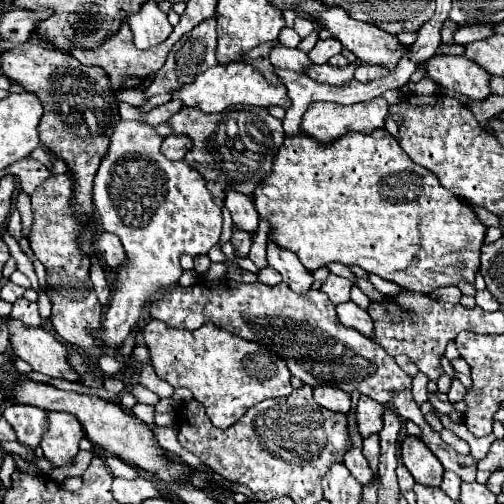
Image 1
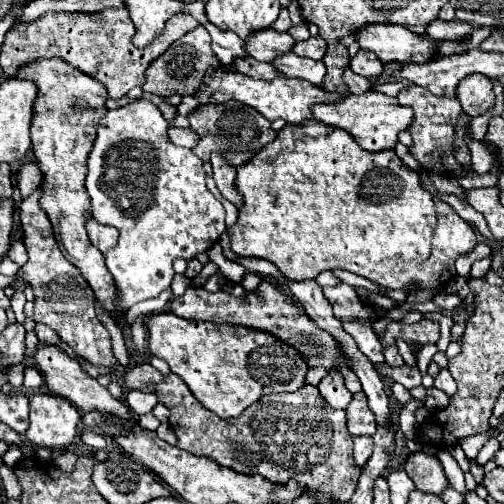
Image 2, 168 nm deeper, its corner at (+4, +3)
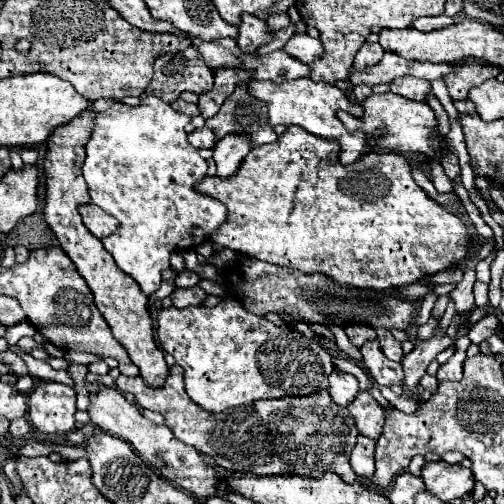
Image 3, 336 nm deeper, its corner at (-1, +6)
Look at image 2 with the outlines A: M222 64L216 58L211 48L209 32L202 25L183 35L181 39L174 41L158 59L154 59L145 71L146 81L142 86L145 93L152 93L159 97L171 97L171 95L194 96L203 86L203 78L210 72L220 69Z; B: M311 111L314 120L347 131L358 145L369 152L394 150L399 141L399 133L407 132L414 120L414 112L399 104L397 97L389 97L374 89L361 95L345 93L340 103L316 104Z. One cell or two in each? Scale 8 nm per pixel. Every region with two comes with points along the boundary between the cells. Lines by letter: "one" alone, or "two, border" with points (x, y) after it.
A: one
B: one

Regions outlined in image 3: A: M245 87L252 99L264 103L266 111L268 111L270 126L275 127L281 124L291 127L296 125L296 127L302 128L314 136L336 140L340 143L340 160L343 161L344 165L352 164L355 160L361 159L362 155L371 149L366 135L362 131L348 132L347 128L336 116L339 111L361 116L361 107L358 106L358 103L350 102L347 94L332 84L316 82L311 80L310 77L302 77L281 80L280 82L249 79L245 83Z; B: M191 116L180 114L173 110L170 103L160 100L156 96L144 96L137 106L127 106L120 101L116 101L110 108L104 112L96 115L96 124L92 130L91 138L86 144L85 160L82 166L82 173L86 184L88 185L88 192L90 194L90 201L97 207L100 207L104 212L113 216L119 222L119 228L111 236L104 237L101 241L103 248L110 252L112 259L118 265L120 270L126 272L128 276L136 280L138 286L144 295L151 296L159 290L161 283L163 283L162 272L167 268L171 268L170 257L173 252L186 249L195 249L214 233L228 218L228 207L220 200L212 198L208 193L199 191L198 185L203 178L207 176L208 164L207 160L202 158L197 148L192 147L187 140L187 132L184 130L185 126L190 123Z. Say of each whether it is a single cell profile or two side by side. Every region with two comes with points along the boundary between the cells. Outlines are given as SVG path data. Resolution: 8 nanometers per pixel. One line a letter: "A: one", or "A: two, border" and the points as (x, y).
A: one
B: one

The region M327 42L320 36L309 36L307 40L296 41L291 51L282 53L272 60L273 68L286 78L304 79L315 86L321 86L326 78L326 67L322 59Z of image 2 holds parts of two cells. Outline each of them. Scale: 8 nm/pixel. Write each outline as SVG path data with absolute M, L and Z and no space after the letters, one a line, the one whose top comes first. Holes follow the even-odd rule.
M309 36L307 40L296 41L291 47L293 53L314 61L322 60L327 50L327 42L320 36Z
M288 51L272 60L273 68L286 78L304 79L315 86L321 86L326 78L326 67L322 60L314 61Z

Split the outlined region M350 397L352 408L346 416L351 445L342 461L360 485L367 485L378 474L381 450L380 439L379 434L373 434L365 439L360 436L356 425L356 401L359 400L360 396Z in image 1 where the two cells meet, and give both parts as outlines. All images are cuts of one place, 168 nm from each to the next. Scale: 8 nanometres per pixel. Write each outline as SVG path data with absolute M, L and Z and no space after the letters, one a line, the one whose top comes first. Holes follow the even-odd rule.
M350 396L352 400L352 408L347 412L348 420L348 431L349 437L351 439L351 445L343 456L342 461L344 461L345 466L347 466L349 472L351 472L352 477L355 477L356 481L360 485L367 485L374 480L376 476L371 471L367 459L363 454L363 437L360 436L358 426L356 425L356 401L359 400L360 396Z
M373 434L363 439L362 446L362 452L365 455L365 459L367 459L367 463L369 463L369 467L371 467L371 471L375 475L378 474L381 450L379 434Z

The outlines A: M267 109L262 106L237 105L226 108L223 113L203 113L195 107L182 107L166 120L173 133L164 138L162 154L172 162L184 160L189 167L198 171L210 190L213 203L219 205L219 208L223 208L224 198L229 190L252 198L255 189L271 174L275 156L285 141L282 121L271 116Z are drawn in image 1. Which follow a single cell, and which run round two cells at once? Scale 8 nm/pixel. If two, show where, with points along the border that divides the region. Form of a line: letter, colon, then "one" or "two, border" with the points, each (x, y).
A: two, border (173, 133), (184, 134), (190, 140), (191, 146), (183, 156), (184, 159)

